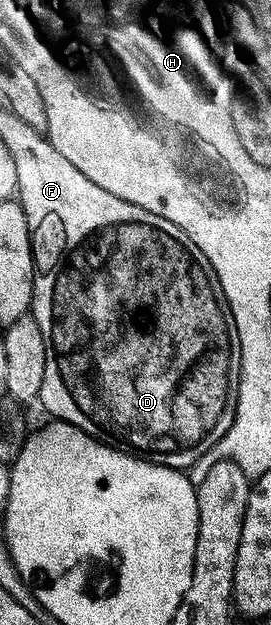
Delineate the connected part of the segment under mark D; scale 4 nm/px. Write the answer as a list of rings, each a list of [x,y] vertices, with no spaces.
[[[96,183],[88,185],[84,195],[70,207],[70,217],[50,217],[48,221],[30,228],[30,240],[34,247],[35,272],[32,316],[36,323],[40,323],[40,331],[44,331],[48,351],[40,405],[54,416],[51,418],[75,425],[94,440],[109,443],[123,453],[169,469],[193,469],[201,457],[207,456],[211,448],[219,445],[228,431],[232,431],[232,423],[236,423],[242,378],[242,352],[236,319],[232,319],[224,287],[220,287],[220,279],[212,263],[208,263],[204,251],[200,251],[200,247],[196,247],[196,243],[192,243],[192,239],[188,239],[188,235],[184,235],[176,223],[168,223],[168,219],[160,219],[160,215],[152,215],[152,211],[144,211],[144,207],[128,203],[104,191],[104,187]]]

